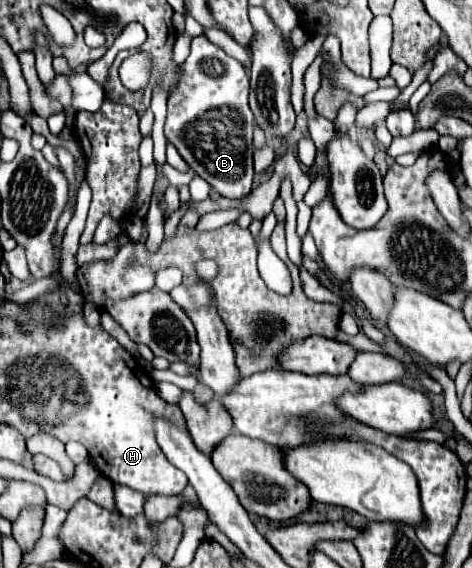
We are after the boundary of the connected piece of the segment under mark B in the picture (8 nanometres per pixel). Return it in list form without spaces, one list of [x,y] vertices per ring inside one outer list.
[[[206,35],[194,37],[190,55],[182,63],[180,85],[168,99],[166,139],[214,191],[228,199],[240,199],[252,191],[254,181],[252,131],[254,115],[248,107],[248,75],[244,67],[210,43]]]

